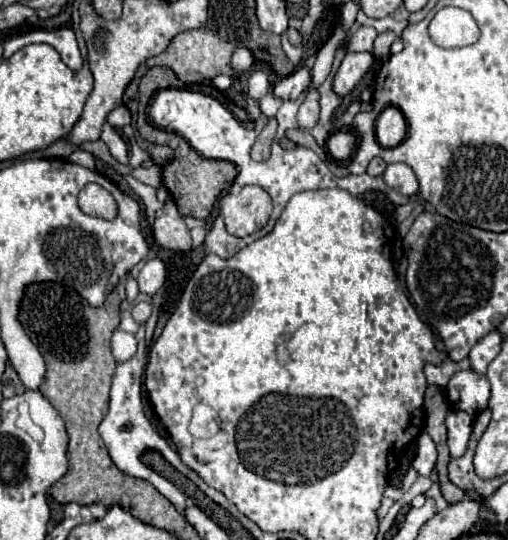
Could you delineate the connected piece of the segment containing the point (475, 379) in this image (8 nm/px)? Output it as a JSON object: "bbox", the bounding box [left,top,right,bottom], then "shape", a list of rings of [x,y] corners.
{"bbox":[447,370,491,416],"shape":[[[473,370],[457,372],[447,384],[447,396],[449,404],[455,410],[463,410],[471,416],[477,416],[481,410],[487,408],[487,402],[491,398],[489,380],[485,374],[477,374]]]}

